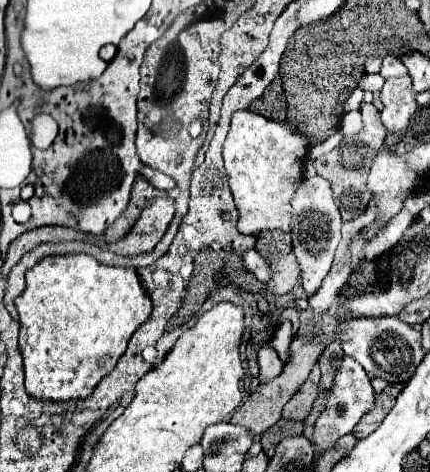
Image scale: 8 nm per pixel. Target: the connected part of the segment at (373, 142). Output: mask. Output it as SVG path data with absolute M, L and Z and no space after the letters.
M362 104L360 112L362 112L362 120L364 120L362 130L356 136L352 136L350 140L342 140L340 146L334 148L332 152L314 160L316 172L322 178L332 182L332 190L334 190L334 196L336 196L336 206L340 208L342 220L354 220L366 210L366 206L370 202L370 196L368 196L368 190L366 190L368 168L370 168L376 152L382 148L384 136L386 136L386 128L380 120L380 112L372 104Z

